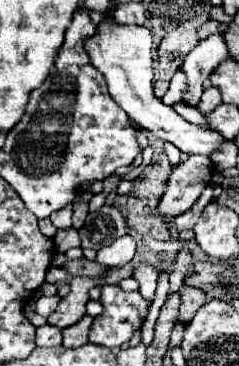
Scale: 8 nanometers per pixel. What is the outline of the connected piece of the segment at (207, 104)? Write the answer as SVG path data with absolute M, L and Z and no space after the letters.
M210 86L210 88L206 88L204 94L202 94L202 100L200 100L200 104L198 104L198 110L200 110L200 112L212 112L220 102L222 102L220 90L218 90L216 86Z

